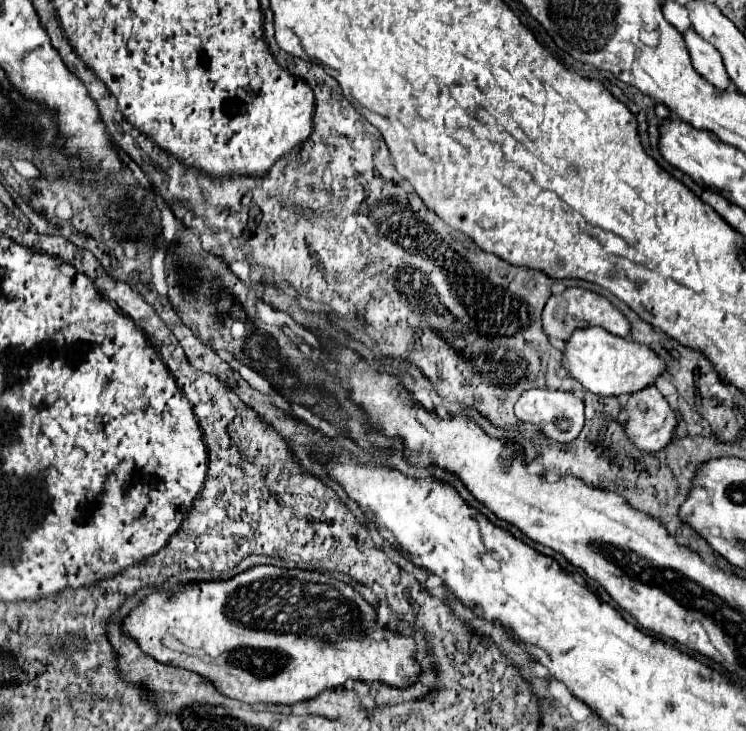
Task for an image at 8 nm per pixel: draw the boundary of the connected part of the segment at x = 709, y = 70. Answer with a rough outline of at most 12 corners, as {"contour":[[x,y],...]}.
{"contour":[[693,30],[683,34],[693,68],[719,92],[729,88],[721,54]]}

